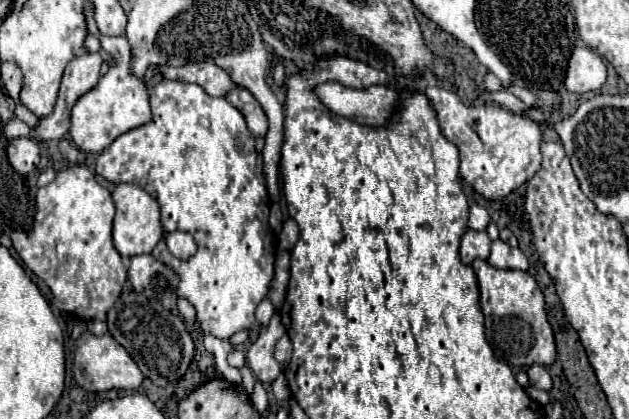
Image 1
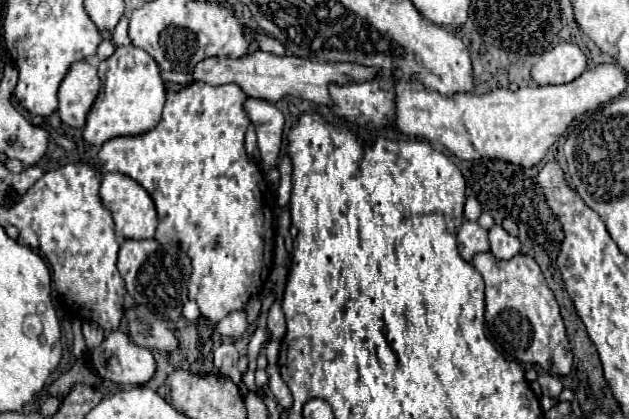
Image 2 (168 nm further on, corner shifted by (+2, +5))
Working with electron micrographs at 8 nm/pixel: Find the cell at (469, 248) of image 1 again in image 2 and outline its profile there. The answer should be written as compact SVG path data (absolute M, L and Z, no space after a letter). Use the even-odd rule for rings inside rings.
M464 221L458 231L458 251L460 255L470 261L476 253L488 251L488 231L484 231L476 221Z

